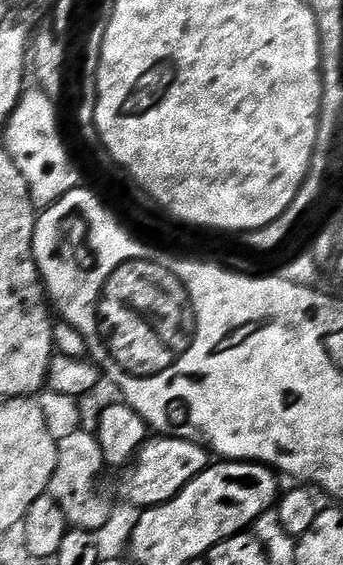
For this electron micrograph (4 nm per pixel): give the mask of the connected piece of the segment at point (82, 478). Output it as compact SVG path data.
M78 430L58 440L56 472L49 482L47 494L63 510L66 522L73 528L98 532L110 520L115 504L100 491L96 479L105 472L105 459L97 434Z

